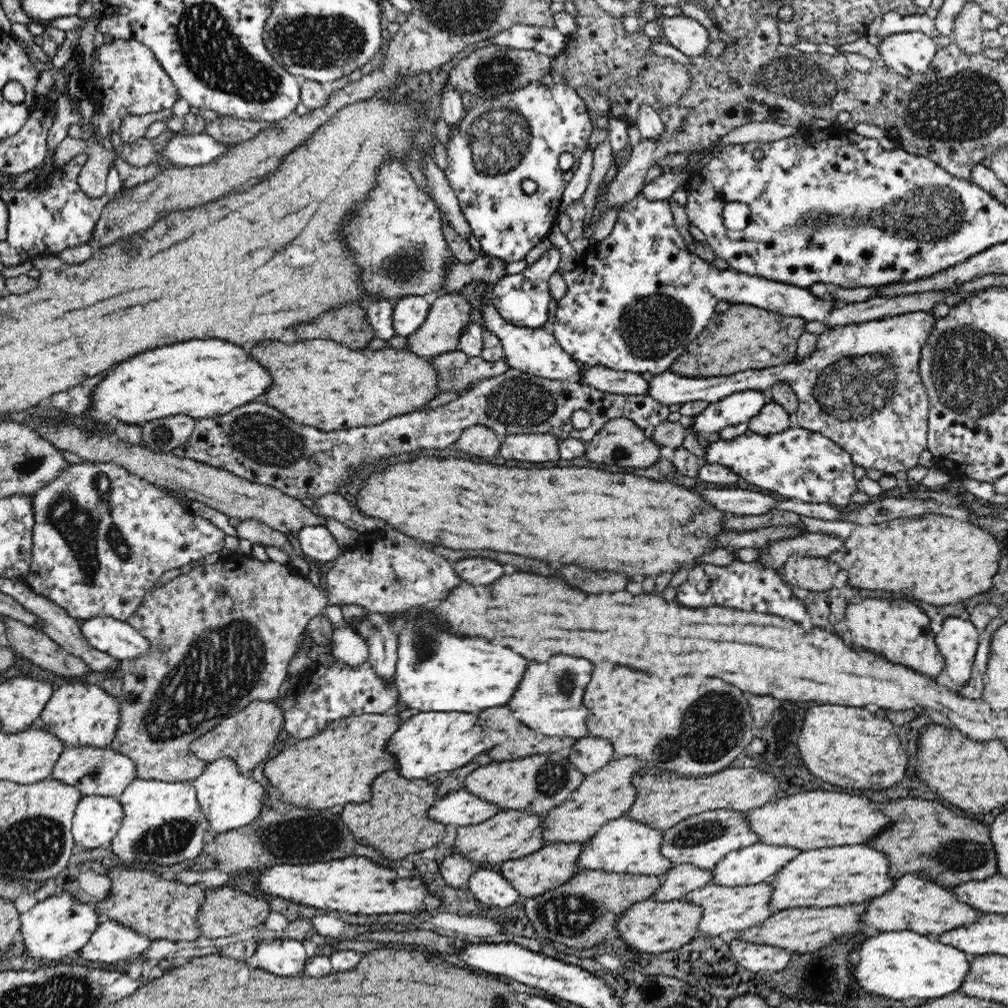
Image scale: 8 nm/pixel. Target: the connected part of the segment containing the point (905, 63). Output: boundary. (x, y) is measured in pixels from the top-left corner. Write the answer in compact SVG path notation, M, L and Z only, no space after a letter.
M914 31L886 36L876 44L876 49L880 53L879 65L911 77L927 71L940 47L927 34Z

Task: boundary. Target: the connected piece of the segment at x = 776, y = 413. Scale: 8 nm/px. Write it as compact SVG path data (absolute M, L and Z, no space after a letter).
M776 402L766 403L748 422L748 431L759 435L771 435L790 428L791 417Z

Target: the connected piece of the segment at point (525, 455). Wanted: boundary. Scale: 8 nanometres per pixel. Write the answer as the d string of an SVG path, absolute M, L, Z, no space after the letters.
M510 435L502 438L500 460L522 462L552 462L560 459L559 438L554 435Z

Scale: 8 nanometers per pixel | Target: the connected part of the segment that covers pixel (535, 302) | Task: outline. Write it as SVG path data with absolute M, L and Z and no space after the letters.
M551 247L536 262L527 265L520 274L505 275L492 286L491 301L504 319L518 327L542 328L548 320L548 306L552 300L549 280L558 270L560 255Z

